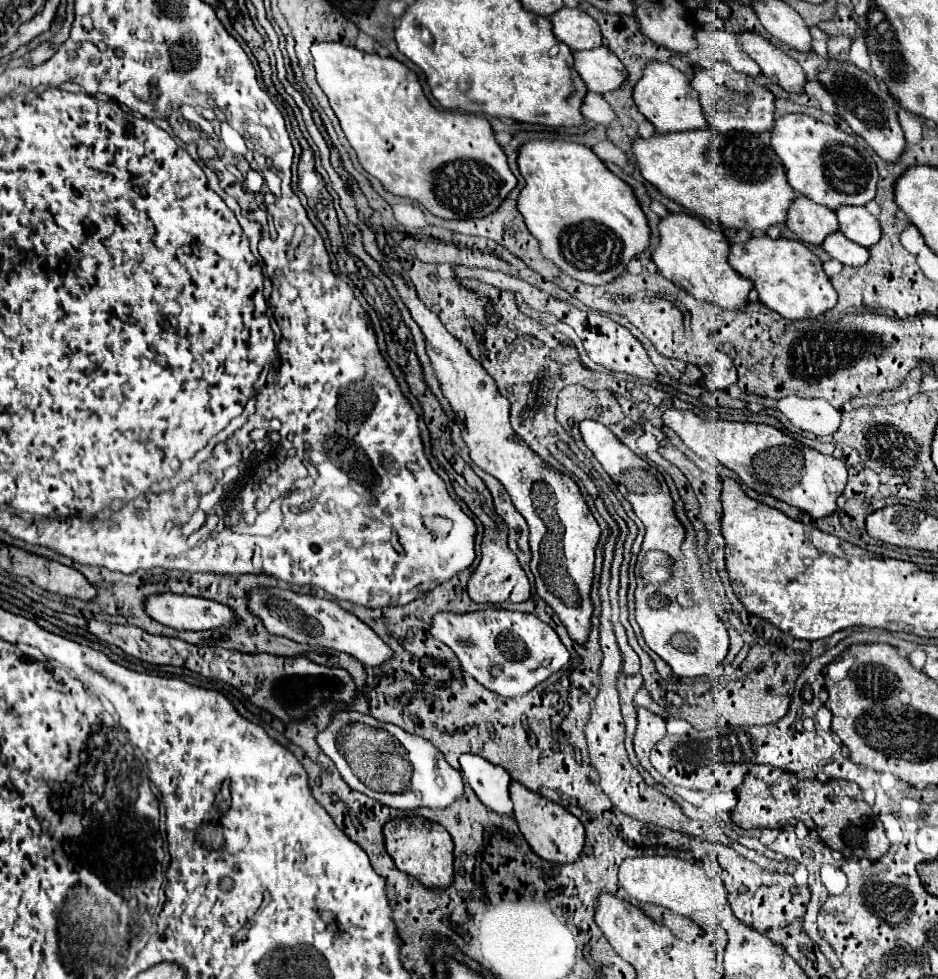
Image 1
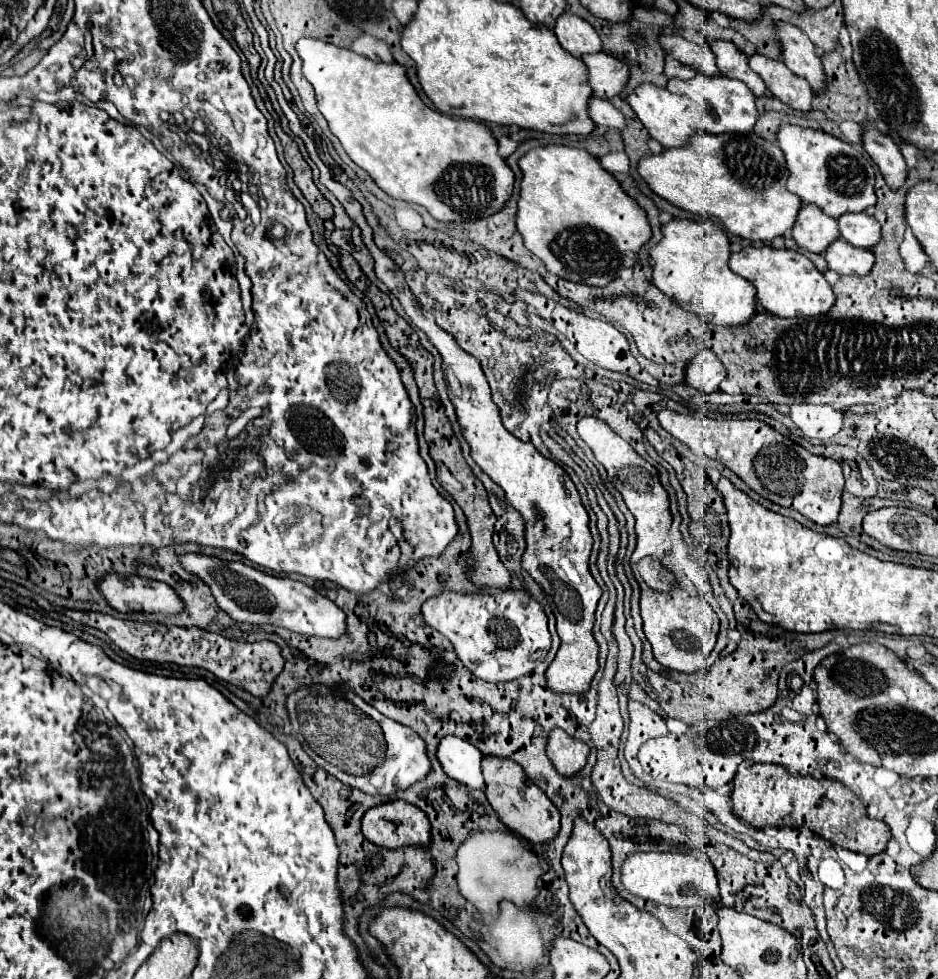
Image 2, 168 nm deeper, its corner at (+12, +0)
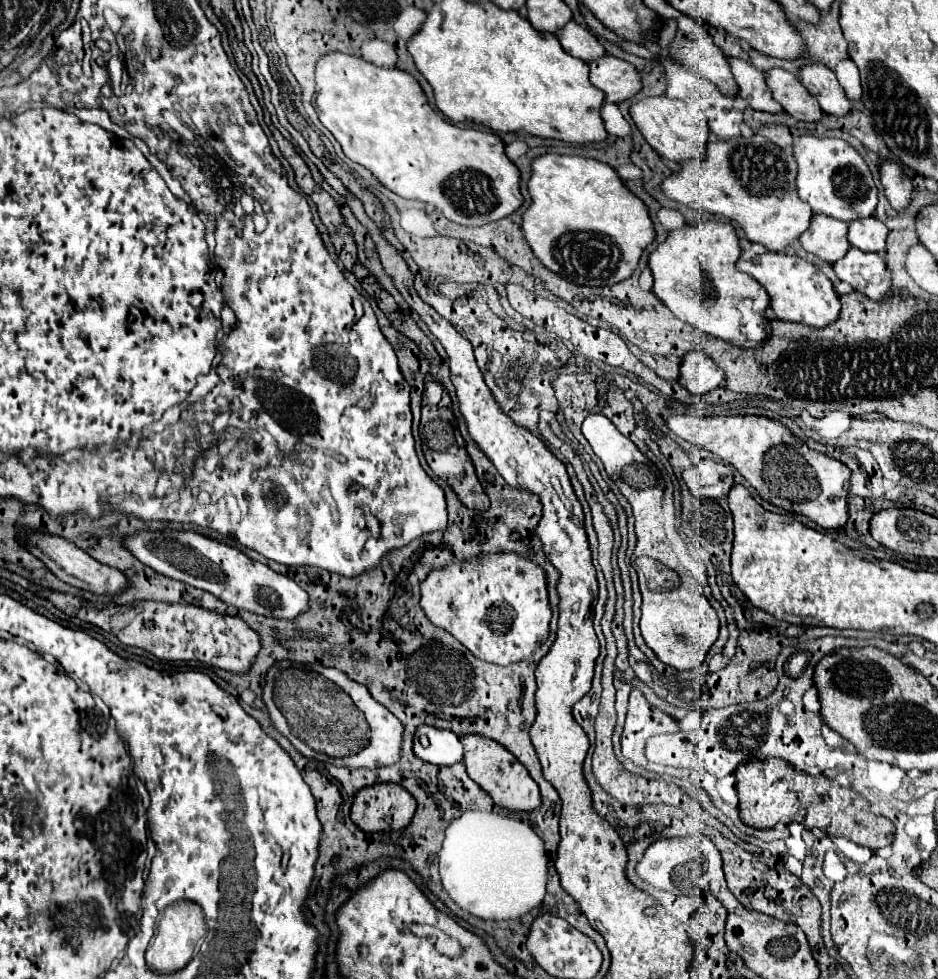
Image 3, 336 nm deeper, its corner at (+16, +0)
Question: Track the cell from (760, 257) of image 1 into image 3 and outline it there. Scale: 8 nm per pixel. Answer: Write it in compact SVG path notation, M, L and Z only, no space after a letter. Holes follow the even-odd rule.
M766 252L760 256L760 260L740 258L736 262L736 268L740 272L750 274L754 280L760 282L760 286L770 296L770 308L774 310L778 320L804 322L812 326L828 326L830 322L838 318L840 300L838 300L838 294L834 292L832 282L822 274L822 270L818 270L814 264L806 262L804 258L786 256L778 252Z

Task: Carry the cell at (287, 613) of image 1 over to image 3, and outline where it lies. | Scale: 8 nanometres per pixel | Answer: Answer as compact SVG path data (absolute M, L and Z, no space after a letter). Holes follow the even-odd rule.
M138 532L128 538L128 550L146 566L154 568L156 572L180 580L188 586L206 590L214 594L218 600L238 608L248 610L252 614L260 614L266 618L284 618L292 620L298 614L308 612L310 598L306 590L296 584L292 578L270 570L266 564L250 560L238 548L216 542L196 532Z

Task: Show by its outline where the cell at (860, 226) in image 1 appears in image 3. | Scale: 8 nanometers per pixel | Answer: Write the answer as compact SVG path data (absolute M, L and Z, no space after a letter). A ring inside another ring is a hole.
M874 216L858 218L848 224L848 242L864 252L882 252L888 228Z

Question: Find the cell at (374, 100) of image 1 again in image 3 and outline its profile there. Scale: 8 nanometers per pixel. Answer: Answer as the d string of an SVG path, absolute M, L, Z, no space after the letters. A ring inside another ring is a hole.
M326 54L322 56L318 62L316 62L316 92L314 92L314 106L316 106L316 112L320 116L320 122L332 132L332 136L340 142L344 154L356 162L356 164L362 164L364 168L368 168L376 178L378 182L382 182L388 190L392 190L394 194L402 196L402 198L412 198L412 200L420 200L420 202L426 202L426 204L432 204L436 210L440 210L448 220L456 222L456 224L462 224L462 226L482 226L482 224L488 224L488 222L496 222L508 214L512 214L520 204L522 204L522 194L520 194L520 172L518 168L506 158L504 154L504 142L492 134L492 132L480 132L476 128L460 128L452 122L446 122L442 114L438 114L428 102L426 102L426 96L420 88L420 84L404 70L398 70L398 68L380 68L376 64L370 64L366 62L364 58L360 56L350 56L350 54Z

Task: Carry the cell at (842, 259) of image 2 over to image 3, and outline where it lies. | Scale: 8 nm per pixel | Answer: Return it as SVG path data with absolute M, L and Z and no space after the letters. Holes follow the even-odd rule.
M850 248L846 256L836 260L832 266L840 280L848 282L854 290L866 294L872 300L882 300L890 292L886 262L878 252Z

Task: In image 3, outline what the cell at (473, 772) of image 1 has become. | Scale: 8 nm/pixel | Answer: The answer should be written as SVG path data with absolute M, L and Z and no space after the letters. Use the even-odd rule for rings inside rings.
M420 726L414 734L414 754L436 766L454 766L462 762L464 746L450 730Z

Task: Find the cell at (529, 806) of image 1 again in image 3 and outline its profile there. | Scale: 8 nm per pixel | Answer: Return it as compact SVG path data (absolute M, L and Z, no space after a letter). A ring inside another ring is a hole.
M462 736L464 744L464 766L468 776L486 790L486 794L494 800L496 806L506 808L510 812L532 812L542 806L542 796L538 784L530 778L528 770L498 742L484 736Z

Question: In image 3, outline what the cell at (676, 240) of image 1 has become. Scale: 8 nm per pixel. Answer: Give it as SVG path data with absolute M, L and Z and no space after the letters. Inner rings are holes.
M698 222L668 232L668 238L650 254L648 266L654 276L654 294L674 316L736 346L754 348L766 338L764 310L770 300L752 276L736 270L738 256L740 244L732 224Z

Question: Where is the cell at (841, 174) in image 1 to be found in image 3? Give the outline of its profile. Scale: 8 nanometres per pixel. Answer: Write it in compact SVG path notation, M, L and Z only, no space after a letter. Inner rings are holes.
M798 136L794 138L794 160L798 164L796 190L798 196L810 204L816 214L826 214L836 220L856 220L874 214L878 190L872 174L860 154L840 138Z

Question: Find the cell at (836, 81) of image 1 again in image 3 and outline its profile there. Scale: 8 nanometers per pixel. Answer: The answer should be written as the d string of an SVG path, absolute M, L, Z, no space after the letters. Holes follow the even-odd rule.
M882 160L880 162L880 182L884 186L884 194L890 200L892 208L904 210L910 202L914 186L910 178L904 174L904 170L900 168L900 164L896 164L894 160Z

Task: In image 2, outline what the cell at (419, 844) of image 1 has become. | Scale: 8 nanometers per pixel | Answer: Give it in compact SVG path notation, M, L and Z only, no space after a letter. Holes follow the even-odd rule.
M390 800L370 808L362 816L362 834L384 848L400 848L406 844L426 846L430 842L426 814L404 800Z

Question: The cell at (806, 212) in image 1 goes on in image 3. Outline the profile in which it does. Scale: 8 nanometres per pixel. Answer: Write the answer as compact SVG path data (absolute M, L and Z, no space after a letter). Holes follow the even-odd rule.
M814 214L808 230L800 236L800 244L806 252L816 254L820 260L832 264L840 260L850 248L850 242L846 240L846 230L846 222L836 222L834 218Z

